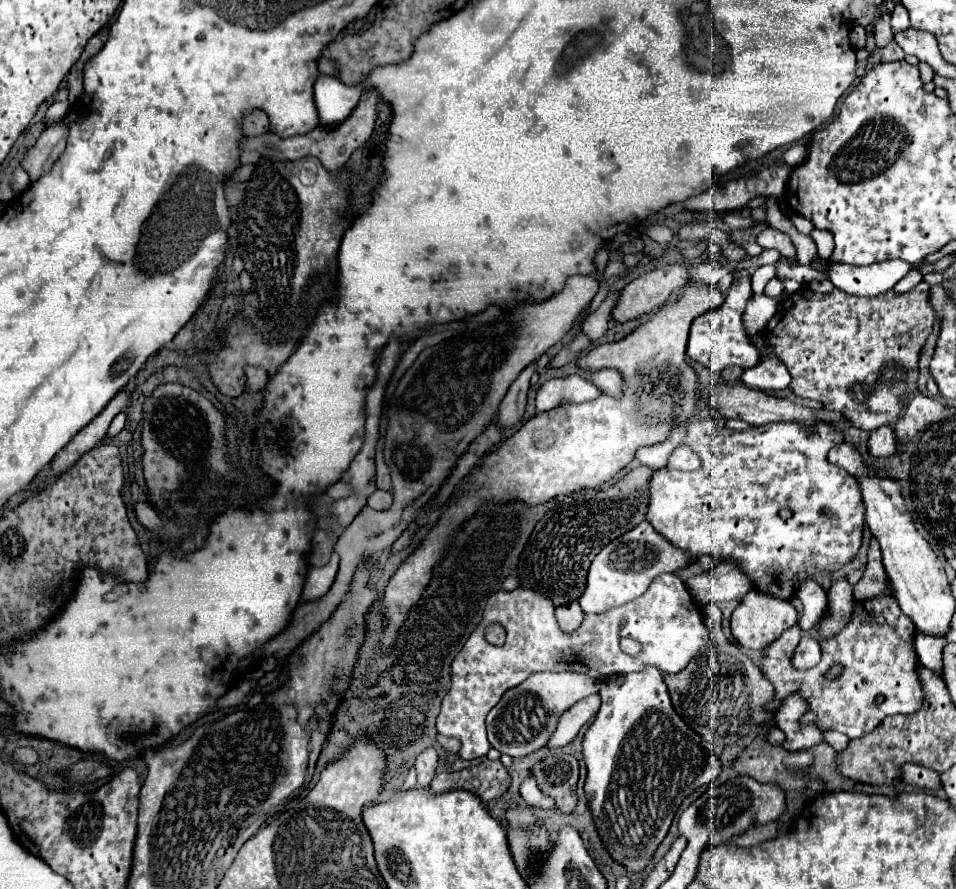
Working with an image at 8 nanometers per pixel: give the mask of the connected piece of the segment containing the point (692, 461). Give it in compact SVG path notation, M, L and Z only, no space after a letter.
M682 444L670 456L668 468L676 468L676 470L698 470L698 468L702 468L702 460L700 460L700 456L688 444Z

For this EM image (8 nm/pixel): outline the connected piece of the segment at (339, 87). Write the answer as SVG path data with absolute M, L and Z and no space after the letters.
M320 76L314 84L314 102L320 126L334 127L343 122L356 108L360 88L344 86L334 76Z

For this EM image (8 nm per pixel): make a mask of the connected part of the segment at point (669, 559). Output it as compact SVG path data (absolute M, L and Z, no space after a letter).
M640 522L636 528L606 544L592 560L586 580L586 592L578 600L580 608L584 614L602 614L610 608L628 604L634 598L642 596L656 576L664 572L676 572L680 568L686 568L688 564L690 560L688 556L684 556L684 552L672 548L672 544L656 534L648 522Z

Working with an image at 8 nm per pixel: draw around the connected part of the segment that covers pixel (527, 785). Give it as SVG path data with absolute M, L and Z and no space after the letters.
M534 776L526 778L520 786L520 794L522 798L530 804L530 806L536 806L536 808L544 808L544 810L554 810L556 808L556 800L546 796L544 792L540 792L540 788L536 786L536 780Z

